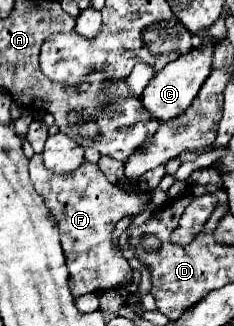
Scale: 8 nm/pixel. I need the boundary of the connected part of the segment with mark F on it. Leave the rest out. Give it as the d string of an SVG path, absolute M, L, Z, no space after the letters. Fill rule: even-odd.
M38 153L30 159L30 179L34 183L36 193L44 199L52 217L58 221L60 241L62 241L62 249L64 249L66 263L70 269L70 291L74 293L74 297L84 295L84 293L102 293L106 289L122 287L122 283L132 273L132 267L130 267L128 259L122 257L122 247L116 245L112 239L114 225L120 217L136 217L138 213L146 211L150 205L150 193L148 191L132 191L128 192L132 195L126 195L126 191L122 191L122 189L118 189L118 185L110 183L97 164L88 161L84 161L76 171L72 171L68 175L52 173L42 167L42 157Z

